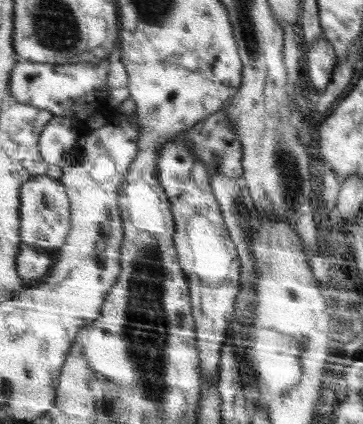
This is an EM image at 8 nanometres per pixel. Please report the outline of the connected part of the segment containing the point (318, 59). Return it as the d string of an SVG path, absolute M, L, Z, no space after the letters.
M326 36L309 47L307 59L310 78L317 90L322 92L333 81L338 65L337 52Z

